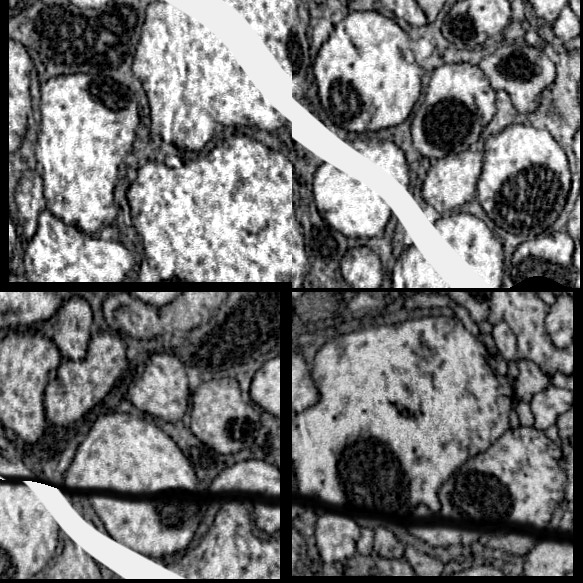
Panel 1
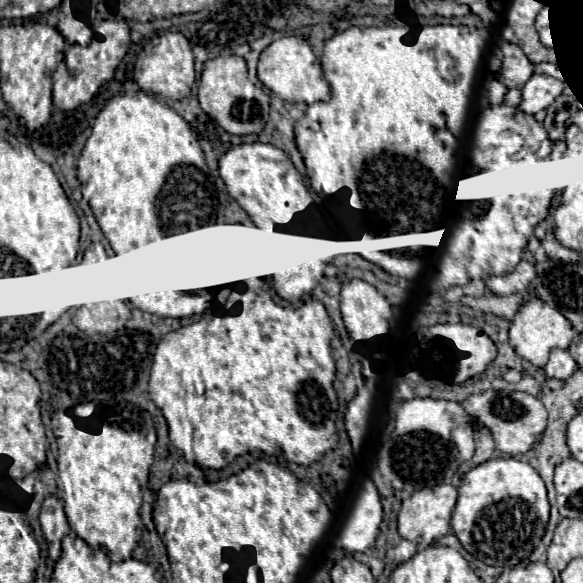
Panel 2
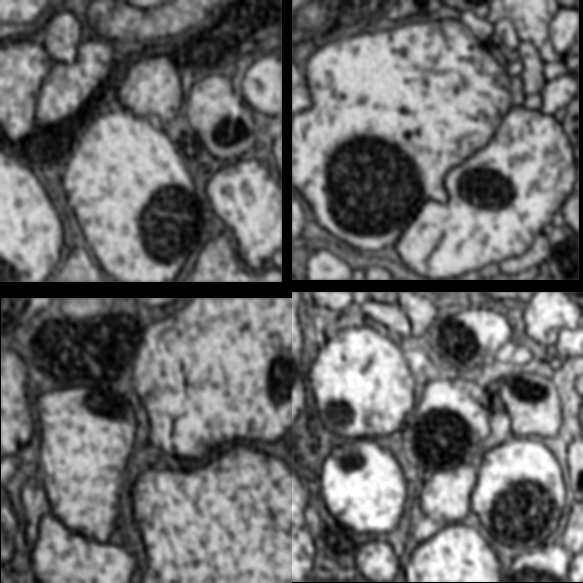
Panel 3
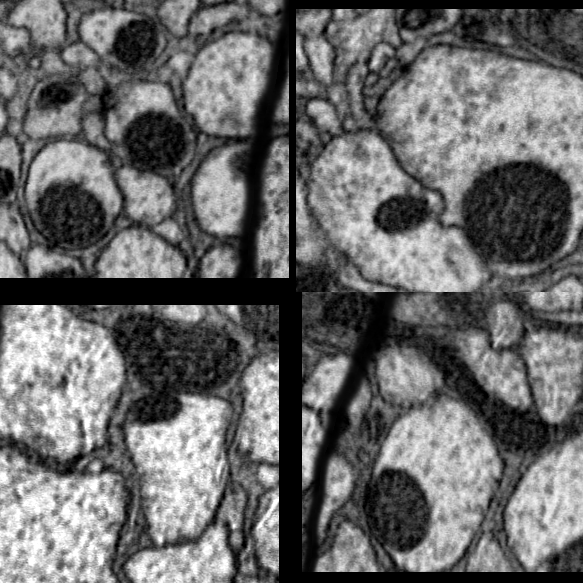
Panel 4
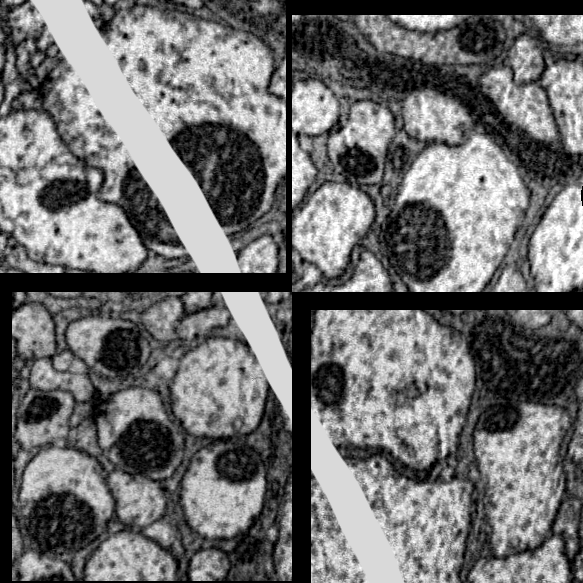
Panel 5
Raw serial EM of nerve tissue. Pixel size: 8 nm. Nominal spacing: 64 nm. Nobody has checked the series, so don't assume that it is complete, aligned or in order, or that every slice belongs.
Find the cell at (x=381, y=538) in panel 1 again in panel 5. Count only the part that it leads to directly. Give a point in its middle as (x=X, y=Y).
(x=194, y=299)

